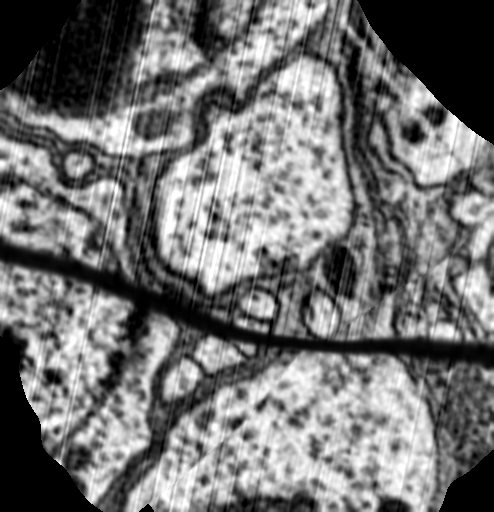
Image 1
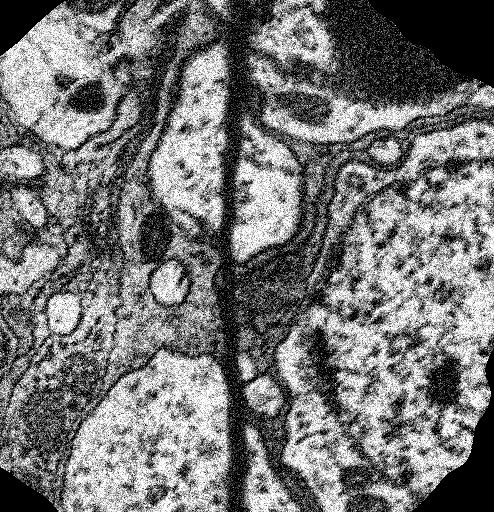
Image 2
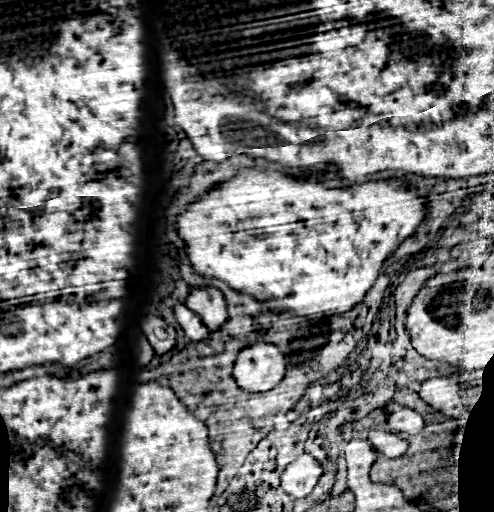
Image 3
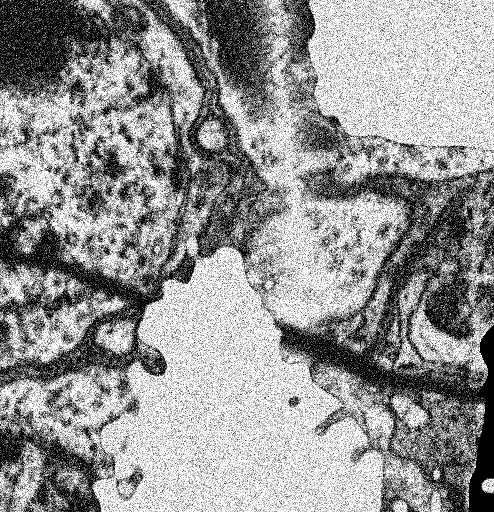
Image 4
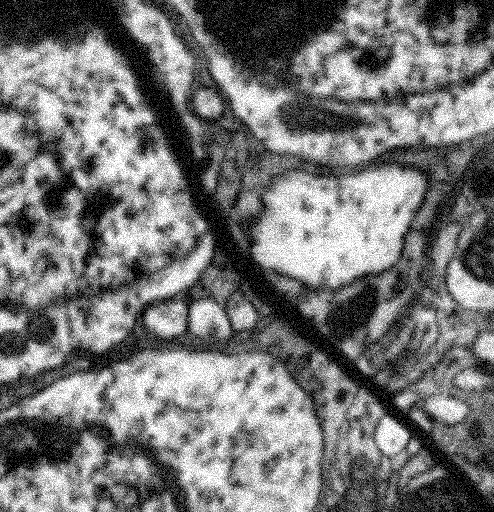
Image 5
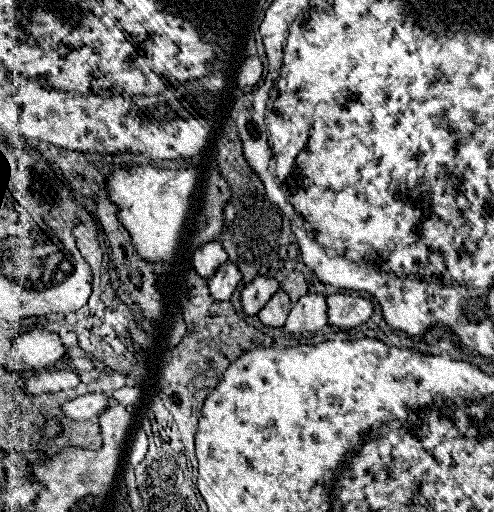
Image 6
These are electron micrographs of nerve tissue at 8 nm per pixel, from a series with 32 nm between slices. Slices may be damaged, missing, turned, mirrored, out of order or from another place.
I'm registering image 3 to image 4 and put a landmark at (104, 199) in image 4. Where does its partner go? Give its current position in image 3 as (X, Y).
(126, 171)

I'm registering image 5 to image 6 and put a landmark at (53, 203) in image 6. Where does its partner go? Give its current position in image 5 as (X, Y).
(476, 199)

